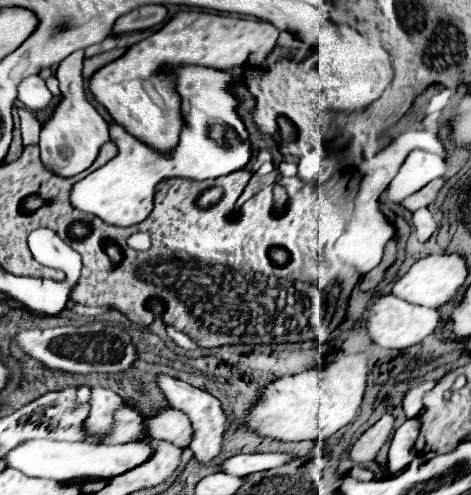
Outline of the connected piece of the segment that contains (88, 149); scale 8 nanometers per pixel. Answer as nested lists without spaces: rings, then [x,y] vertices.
[[[77,50],[69,54],[57,68],[57,80],[61,88],[61,102],[55,106],[53,114],[41,128],[41,160],[43,164],[59,174],[59,176],[75,176],[89,168],[93,160],[97,158],[97,152],[103,142],[109,140],[109,128],[107,122],[99,116],[99,112],[89,104],[83,88],[83,61],[85,50]]]

